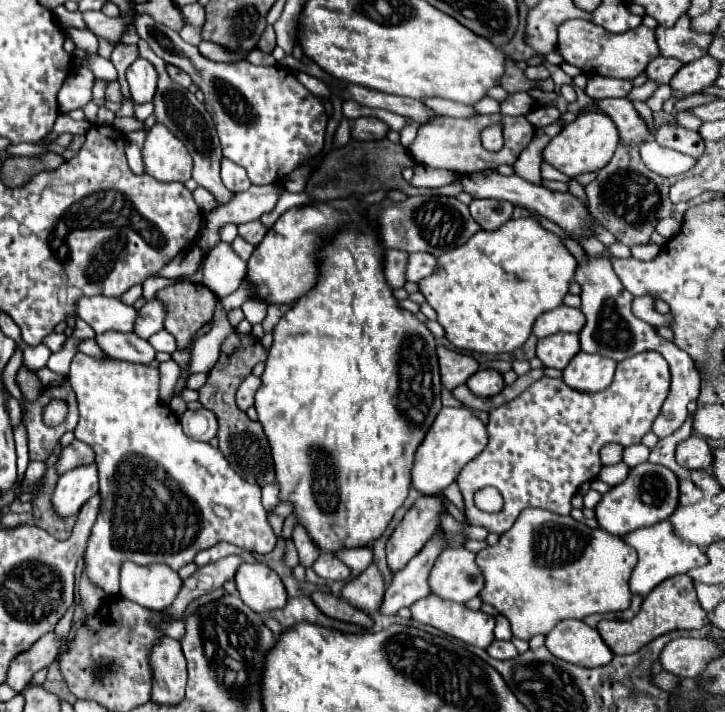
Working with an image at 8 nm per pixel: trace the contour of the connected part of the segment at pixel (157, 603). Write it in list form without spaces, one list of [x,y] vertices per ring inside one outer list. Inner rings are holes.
[[[131,561],[121,567],[121,597],[141,607],[163,611],[171,607],[183,587],[183,579],[167,565],[135,565]]]

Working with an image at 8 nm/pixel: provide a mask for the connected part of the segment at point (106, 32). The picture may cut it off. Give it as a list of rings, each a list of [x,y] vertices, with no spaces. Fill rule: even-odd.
[[[85,11],[83,21],[91,33],[117,45],[127,35],[127,23],[121,17],[107,17],[101,11]]]

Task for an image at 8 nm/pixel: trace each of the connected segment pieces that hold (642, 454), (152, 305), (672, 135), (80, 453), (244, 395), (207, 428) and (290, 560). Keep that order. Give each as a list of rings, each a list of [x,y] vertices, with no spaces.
[[[643,443],[631,445],[631,447],[627,447],[627,449],[625,449],[625,453],[623,453],[623,461],[627,461],[627,465],[629,465],[629,467],[641,465],[641,463],[645,463],[645,461],[647,461],[649,451],[651,451],[651,449],[649,449],[649,447],[645,447]]]
[[[149,299],[139,309],[139,319],[135,325],[135,333],[143,339],[149,339],[155,331],[163,329],[163,321],[167,317],[167,307],[159,299]]]
[[[661,125],[655,129],[655,141],[661,147],[675,149],[693,159],[699,159],[705,151],[705,141],[697,131],[685,129],[681,125]]]
[[[75,439],[71,445],[61,449],[61,457],[57,461],[57,471],[61,475],[69,469],[75,469],[75,467],[85,465],[85,463],[93,463],[93,461],[95,461],[95,453],[91,451],[91,447],[83,441]]]
[[[249,375],[249,377],[241,383],[241,387],[239,387],[239,391],[237,391],[237,405],[239,405],[239,409],[247,411],[247,409],[253,405],[253,395],[255,395],[255,391],[259,389],[259,385],[261,385],[261,379],[255,377],[255,375]]]
[[[203,407],[197,411],[185,411],[181,423],[183,423],[183,431],[187,431],[187,435],[191,435],[191,439],[195,441],[211,441],[219,431],[215,413]]]
[[[291,537],[287,539],[287,547],[285,547],[285,557],[283,557],[283,563],[285,563],[287,567],[295,567],[295,565],[299,563],[297,549],[295,549],[295,543],[293,543],[293,539],[291,539]]]

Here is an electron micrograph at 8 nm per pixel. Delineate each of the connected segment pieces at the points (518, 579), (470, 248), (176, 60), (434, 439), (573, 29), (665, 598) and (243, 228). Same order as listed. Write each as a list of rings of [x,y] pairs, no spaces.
[[[527,509],[527,511],[521,511],[521,515],[515,521],[515,525],[511,527],[511,531],[505,531],[499,537],[499,543],[497,545],[485,547],[483,551],[479,551],[475,561],[477,561],[479,569],[483,571],[483,577],[485,577],[485,585],[483,585],[481,593],[479,593],[481,601],[487,603],[487,605],[493,605],[501,615],[505,615],[509,619],[511,629],[513,629],[513,637],[519,637],[519,639],[529,641],[537,633],[547,635],[563,619],[585,619],[587,615],[593,615],[593,613],[609,613],[609,611],[623,611],[623,609],[627,609],[629,607],[629,601],[631,601],[629,575],[631,575],[631,571],[633,571],[635,563],[637,563],[637,553],[621,537],[613,537],[611,533],[607,533],[603,529],[589,529],[585,523],[575,521],[571,515],[555,515],[555,513],[543,511],[543,509]]]
[[[523,217],[511,219],[495,231],[479,231],[465,245],[441,255],[437,259],[435,273],[421,279],[419,289],[427,303],[437,311],[437,321],[443,325],[447,339],[457,349],[497,355],[511,353],[513,349],[521,347],[529,339],[535,319],[563,303],[575,269],[577,259],[569,253],[563,239],[541,227],[537,217]]]
[[[137,15],[133,25],[155,55],[189,73],[193,83],[203,91],[205,107],[217,125],[223,157],[245,167],[251,183],[279,183],[303,159],[321,153],[329,117],[321,101],[291,71],[277,65],[257,67],[249,61],[215,63],[203,57],[195,45],[185,43],[177,31],[155,23],[149,15]]]
[[[443,407],[433,425],[429,427],[425,439],[415,451],[415,461],[411,467],[411,485],[423,495],[435,495],[455,481],[459,471],[475,459],[487,445],[485,425],[467,407]]]
[[[571,19],[559,27],[557,49],[561,51],[567,63],[581,67],[587,75],[593,73],[593,75],[619,77],[619,79],[635,79],[641,71],[645,71],[647,63],[655,59],[655,55],[659,55],[659,47],[655,43],[655,31],[645,25],[615,35],[585,19]]]
[[[675,575],[675,577],[669,577],[667,581],[659,583],[659,587],[655,587],[645,597],[641,611],[633,619],[629,619],[629,621],[603,619],[603,621],[599,621],[597,631],[615,655],[629,655],[659,635],[665,635],[675,629],[701,629],[703,625],[707,625],[707,621],[709,621],[707,613],[699,607],[691,577],[689,575]]]
[[[259,219],[238,226],[238,235],[257,246],[267,233],[268,229]]]

